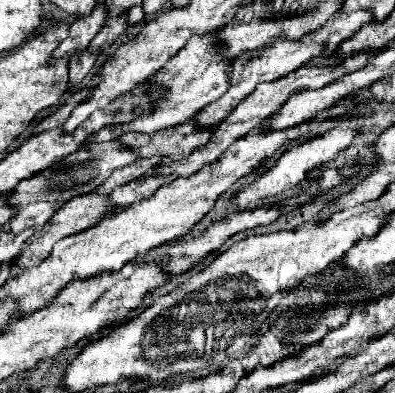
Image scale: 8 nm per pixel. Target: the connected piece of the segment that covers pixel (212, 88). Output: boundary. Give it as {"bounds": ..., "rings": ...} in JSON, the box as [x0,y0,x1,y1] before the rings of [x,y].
{"bounds":[118,33,232,135],"rings":[[[210,33],[210,35],[204,35],[202,39],[190,39],[190,43],[182,47],[182,51],[172,55],[164,65],[164,69],[148,79],[150,83],[148,97],[152,99],[150,113],[130,123],[118,125],[120,131],[124,133],[136,131],[136,133],[152,135],[156,131],[170,129],[178,123],[192,119],[202,107],[218,99],[226,91],[226,67],[230,67],[232,59],[222,59],[222,55],[214,51],[214,47],[216,47],[216,35]]]}

